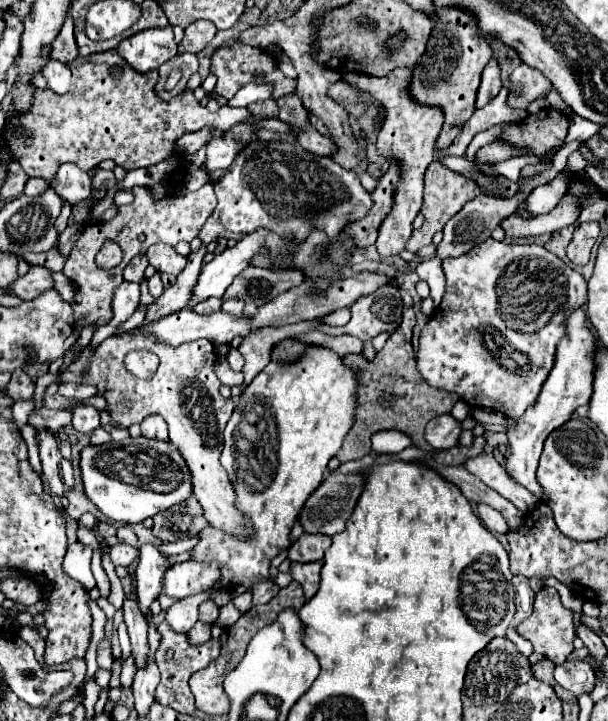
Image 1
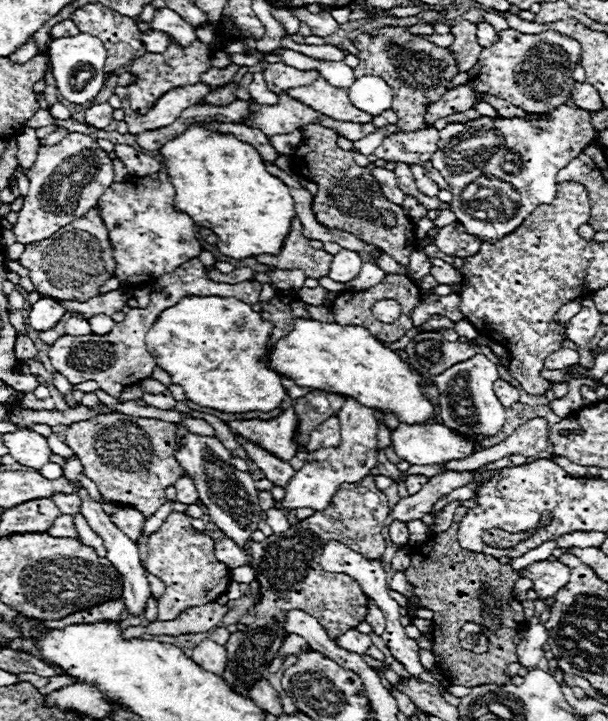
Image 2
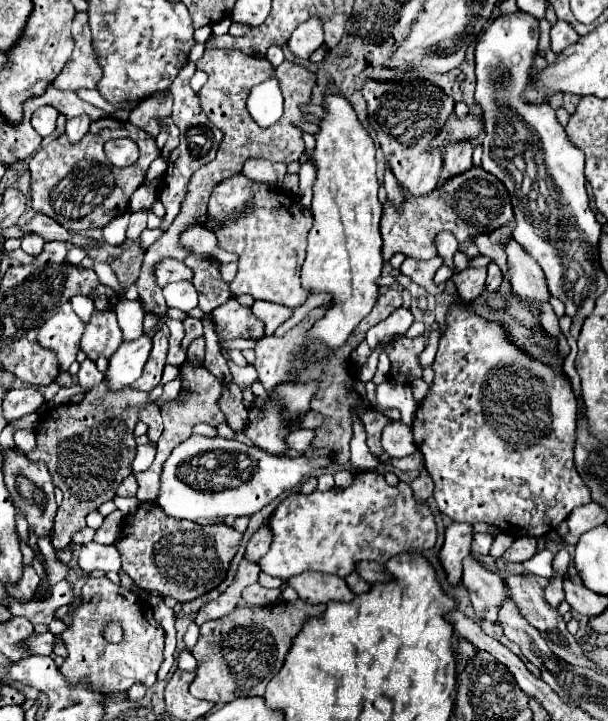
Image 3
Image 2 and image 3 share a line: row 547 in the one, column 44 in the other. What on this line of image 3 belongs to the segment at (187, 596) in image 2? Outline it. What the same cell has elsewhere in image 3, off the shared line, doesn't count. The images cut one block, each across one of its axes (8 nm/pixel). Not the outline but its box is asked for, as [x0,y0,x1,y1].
[28,118,160,232]

